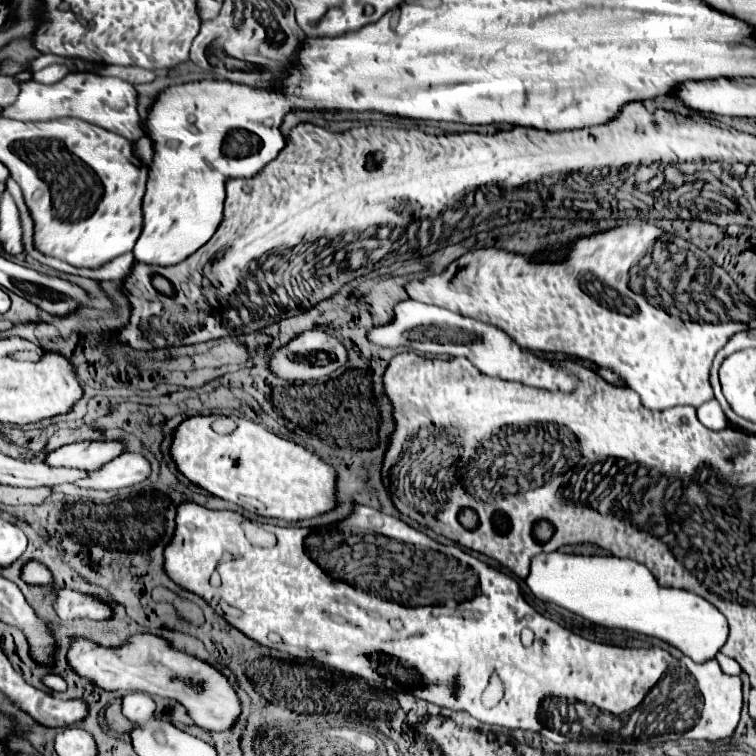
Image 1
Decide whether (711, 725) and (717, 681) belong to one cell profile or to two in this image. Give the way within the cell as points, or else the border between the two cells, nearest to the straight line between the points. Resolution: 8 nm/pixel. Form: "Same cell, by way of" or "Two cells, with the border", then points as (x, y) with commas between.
Same cell, by way of (713, 726)

